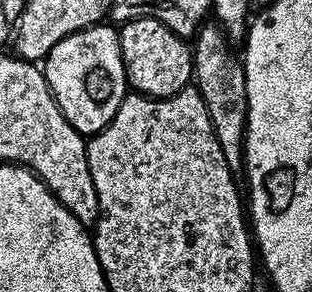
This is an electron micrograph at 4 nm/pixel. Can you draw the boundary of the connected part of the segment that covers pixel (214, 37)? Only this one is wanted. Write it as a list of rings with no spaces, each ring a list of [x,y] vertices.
[[[217,23],[203,24],[192,41],[194,55],[194,76],[196,88],[208,107],[208,119],[212,119],[212,131],[216,131],[216,139],[220,139],[220,151],[224,151],[224,159],[228,167],[235,171],[243,168],[246,160],[246,116],[248,115],[248,95],[246,94],[246,70],[243,62],[234,58],[231,42],[227,40]]]

